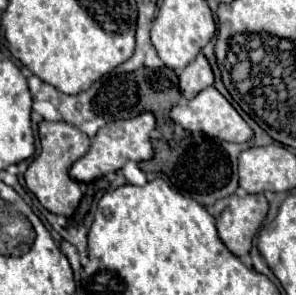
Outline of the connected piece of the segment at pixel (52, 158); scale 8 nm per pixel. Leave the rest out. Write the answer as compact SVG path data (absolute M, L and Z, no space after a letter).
M94 113L94 119L88 119L84 123L80 123L80 127L74 127L66 121L42 121L40 123L40 143L42 143L42 153L40 157L36 157L32 161L32 165L26 171L26 185L28 189L38 197L38 201L54 215L64 215L70 217L74 215L80 199L82 199L82 189L78 185L78 181L70 179L68 171L72 167L72 163L76 159L80 159L82 155L86 155L88 147L90 147L91 139L95 136L98 129L106 124L106 120L100 115Z

